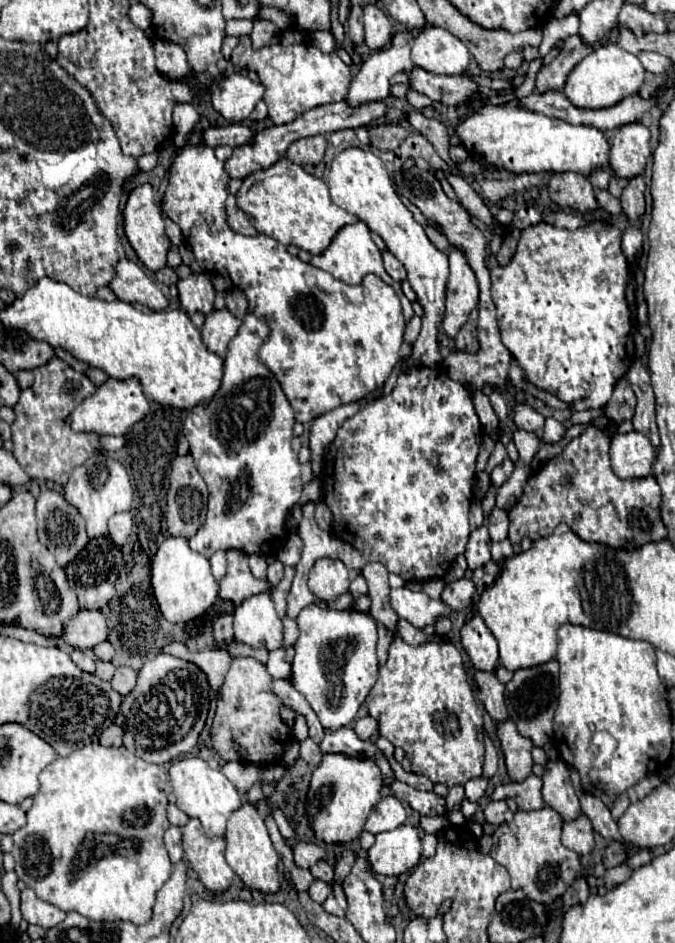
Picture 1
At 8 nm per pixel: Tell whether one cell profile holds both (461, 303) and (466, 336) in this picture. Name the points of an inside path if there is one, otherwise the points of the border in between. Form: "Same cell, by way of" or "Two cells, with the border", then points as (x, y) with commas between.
Two cells, with the border (451, 340), (455, 338), (462, 325), (468, 320), (468, 315), (477, 308)

